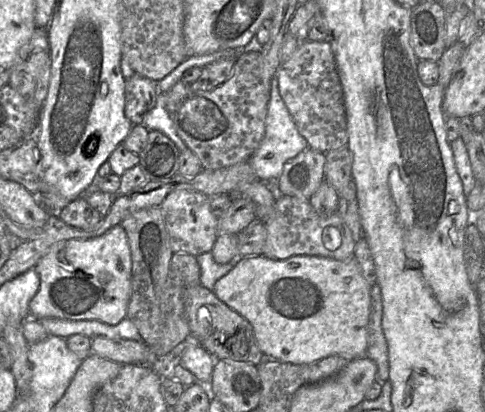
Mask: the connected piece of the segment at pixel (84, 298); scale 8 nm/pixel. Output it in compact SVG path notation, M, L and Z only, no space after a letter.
M121 225L88 239L71 239L54 245L35 266L40 276L39 290L29 304L29 316L68 320L98 320L116 325L126 318L132 287L132 261L125 230Z

